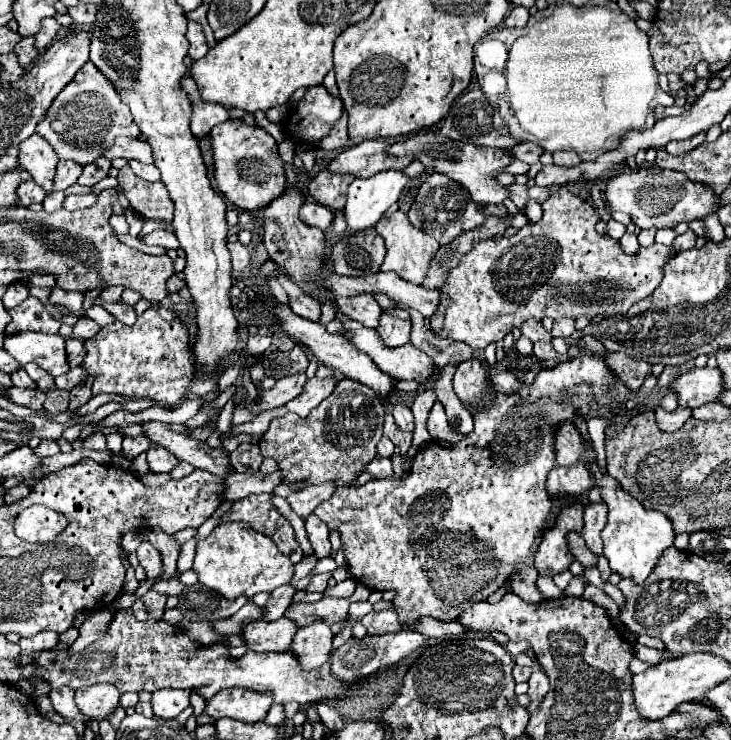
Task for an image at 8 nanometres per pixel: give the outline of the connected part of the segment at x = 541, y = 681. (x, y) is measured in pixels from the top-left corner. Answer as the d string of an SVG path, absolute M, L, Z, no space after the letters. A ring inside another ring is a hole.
M535 663L533 665L533 675L531 675L531 679L529 679L529 691L527 691L527 695L529 695L529 705L525 707L529 713L533 713L541 703L543 703L543 697L547 695L547 691L549 691L549 681L547 681L547 675L543 673L543 669L541 669L541 665L539 663Z

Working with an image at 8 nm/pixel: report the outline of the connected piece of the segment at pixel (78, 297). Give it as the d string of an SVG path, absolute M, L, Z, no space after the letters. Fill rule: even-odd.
M53 287L53 293L51 293L51 303L61 303L77 315L83 311L83 299L85 299L85 293L79 293L79 291L67 293L67 291L61 291L59 287Z

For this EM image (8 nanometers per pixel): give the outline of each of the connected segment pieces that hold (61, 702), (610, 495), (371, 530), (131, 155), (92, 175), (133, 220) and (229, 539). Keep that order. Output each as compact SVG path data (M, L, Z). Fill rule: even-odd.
M61 687L61 689L57 689L57 691L51 691L51 693L49 693L49 699L51 699L51 703L53 703L53 709L55 709L59 715L63 715L63 717L67 717L67 719L79 719L79 721L83 721L85 717L83 717L81 711L77 709L77 705L75 705L75 701L73 701L73 695L75 695L73 689Z
M577 415L577 419L573 419L575 427L581 431L581 435L585 435L585 451L581 453L581 463L585 463L595 479L595 487L601 491L603 501L609 507L609 523L601 533L603 539L603 555L607 557L611 571L619 573L623 579L629 577L633 579L633 583L643 583L649 573L653 571L653 567L657 565L659 555L673 545L675 533L673 533L673 525L671 521L659 513L659 511L647 511L637 499L633 499L631 495L627 495L621 485L617 485L617 479L607 475L607 469L599 465L593 441L587 433L587 423L585 419L581 419L581 415Z
M585 337L581 343L597 351L599 357L589 357L585 351L581 351L581 355L573 361L565 361L555 369L541 371L535 383L529 387L517 381L509 371L503 371L491 379L493 389L499 393L491 405L481 403L487 401L485 369L479 361L463 361L455 371L453 389L461 403L473 411L475 429L467 435L467 439L455 447L443 447L429 441L419 449L411 463L411 473L405 479L375 479L365 485L337 487L331 499L315 509L315 515L323 523L341 533L349 571L353 575L371 575L373 589L389 589L385 587L385 583L389 583L397 591L391 605L399 615L401 625L415 625L423 617L453 621L461 611L495 593L505 583L505 579L525 563L527 555L531 553L531 545L541 529L545 529L545 519L551 511L551 499L545 489L545 481L547 473L555 467L555 427L561 421L571 419L575 409L583 411L585 419L591 415L603 415L613 421L617 409L629 397L625 383L605 367L605 359L601 357L605 347L601 347L601 343L597 343L593 337ZM381 573L395 573L397 577L387 577L385 581Z
M117 137L115 143L105 151L105 157L109 159L117 159L117 157L125 157L125 159L135 159L141 163L153 163L153 153L147 141L143 139L127 139L127 137Z
M99 157L97 161L83 167L83 173L79 177L79 185L89 185L91 187L91 185L99 183L103 177L107 177L109 169L111 169L111 161L105 159L105 157Z
M129 209L129 211L125 213L125 217L127 217L127 223L129 223L129 235L131 235L131 237L137 237L137 233L139 233L141 227L143 227L143 217L141 217L139 213L135 213L133 209Z
M221 523L211 535L197 541L197 553L193 569L199 575L199 583L219 591L225 599L237 599L239 595L253 597L255 593L271 593L293 577L293 563L283 555L277 545L263 533L253 531L245 523Z

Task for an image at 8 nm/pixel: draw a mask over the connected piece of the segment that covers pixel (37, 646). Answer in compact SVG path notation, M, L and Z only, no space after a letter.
M41 631L41 633L37 633L35 637L19 639L19 645L21 645L21 653L23 653L23 655L29 655L29 653L33 653L33 651L51 649L57 641L59 641L59 635L57 635L57 633L53 633L53 631Z

